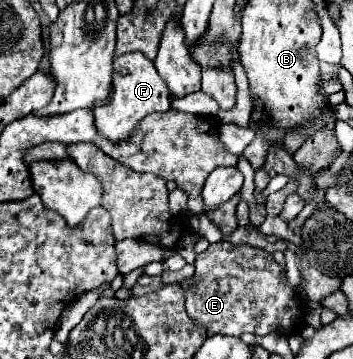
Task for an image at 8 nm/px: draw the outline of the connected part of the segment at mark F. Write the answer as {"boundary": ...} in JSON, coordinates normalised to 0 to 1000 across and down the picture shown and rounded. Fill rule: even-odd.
{"boundary":[[[363,148],[363,153],[323,159],[323,192],[329,192],[329,214],[323,214],[317,276],[289,298],[266,298],[266,326],[272,326],[272,359],[300,387],[340,393],[357,387],[380,365],[391,337],[408,331],[414,320],[442,309],[476,309],[482,259],[465,220],[442,203],[436,175],[419,159],[408,159],[408,148]],[[340,192],[363,192],[363,209],[346,209]]]}

